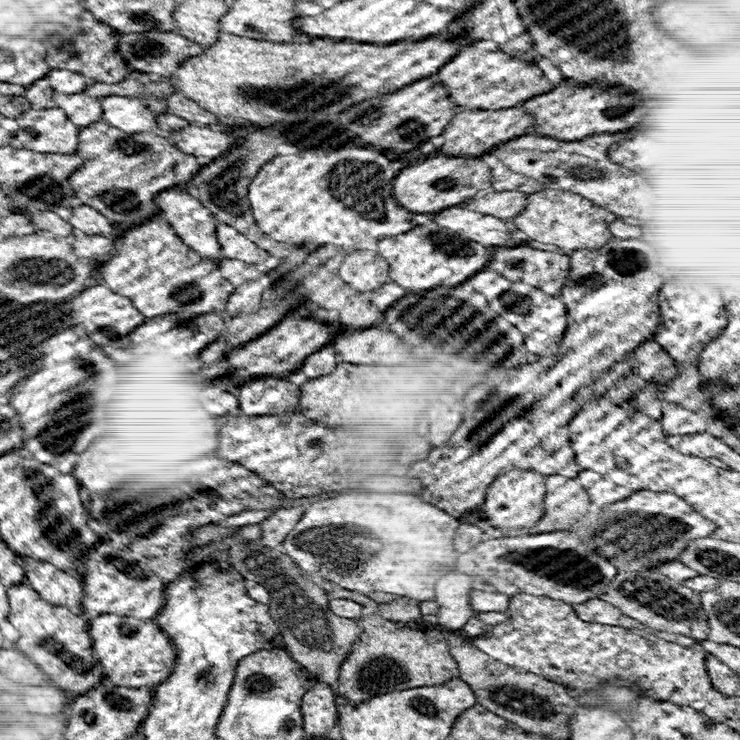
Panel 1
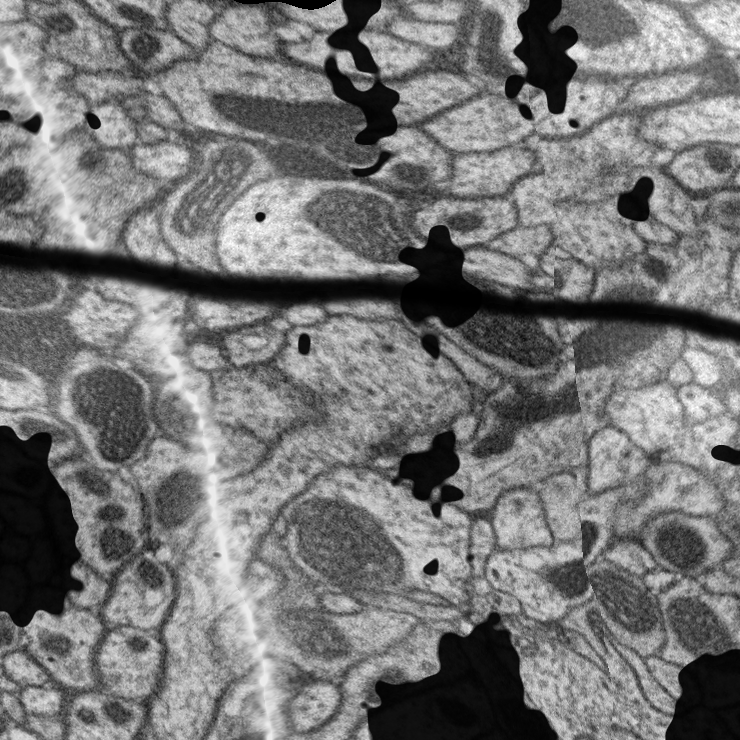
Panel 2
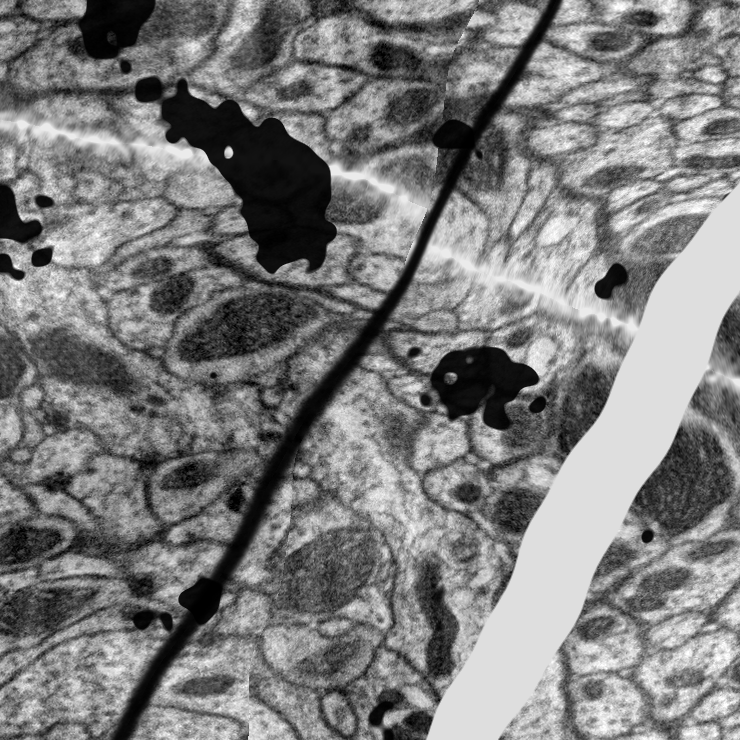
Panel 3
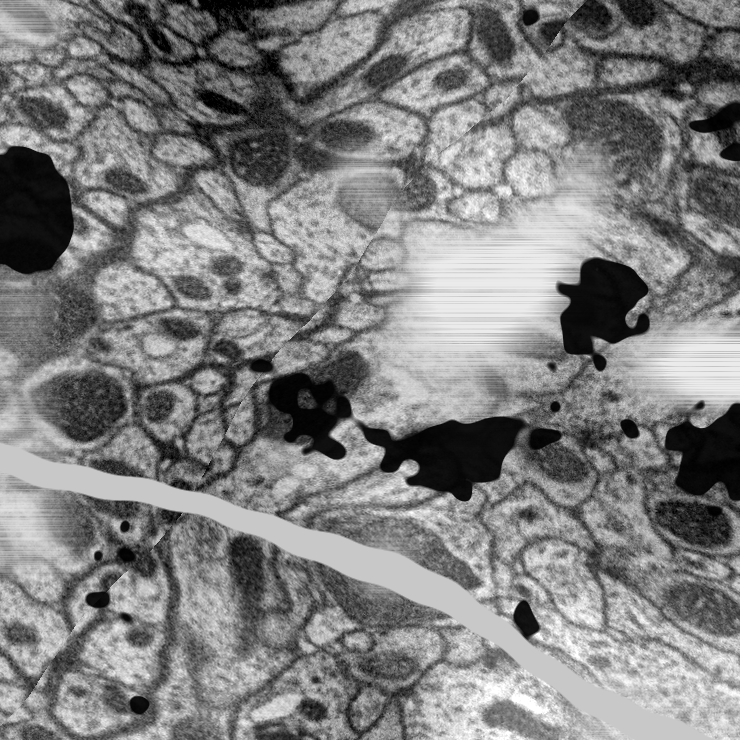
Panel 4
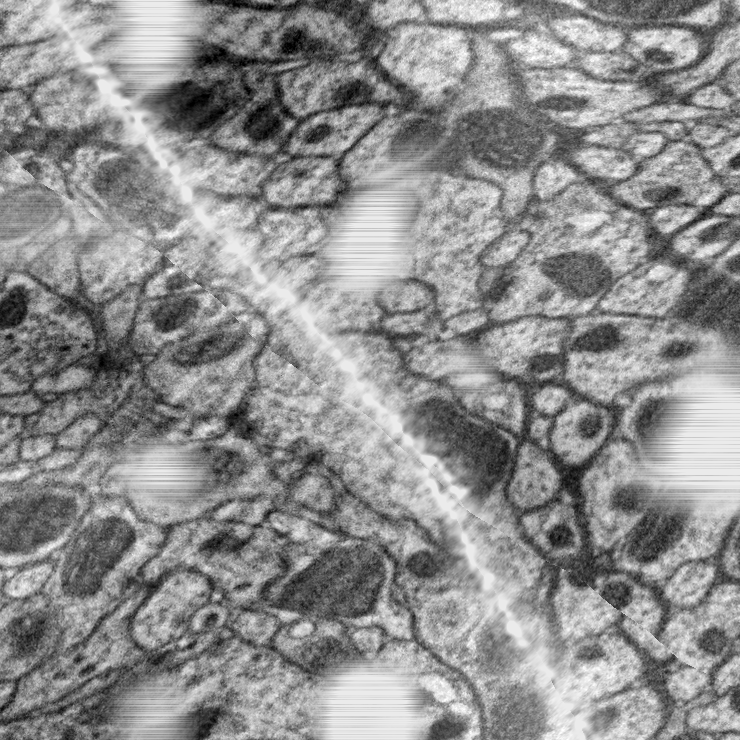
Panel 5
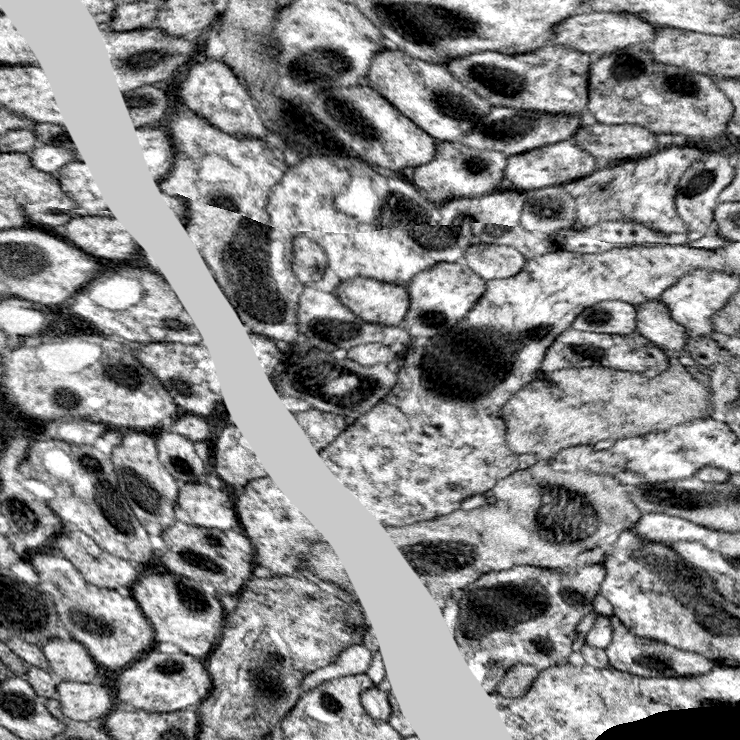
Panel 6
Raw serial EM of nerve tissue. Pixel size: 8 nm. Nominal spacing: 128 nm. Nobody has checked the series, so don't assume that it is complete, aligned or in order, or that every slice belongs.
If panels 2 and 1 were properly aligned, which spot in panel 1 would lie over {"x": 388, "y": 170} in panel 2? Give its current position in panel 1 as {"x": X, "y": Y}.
{"x": 389, "y": 137}

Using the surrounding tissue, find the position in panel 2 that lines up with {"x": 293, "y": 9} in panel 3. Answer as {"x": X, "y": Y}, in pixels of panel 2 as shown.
{"x": 484, "y": 56}

